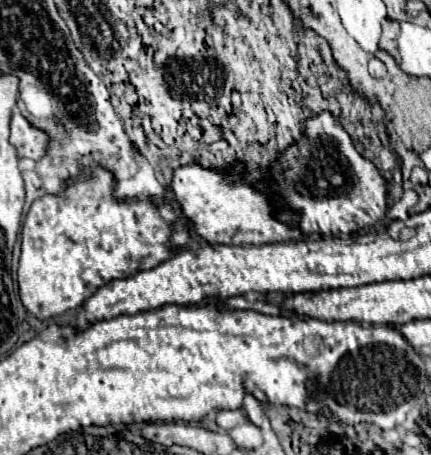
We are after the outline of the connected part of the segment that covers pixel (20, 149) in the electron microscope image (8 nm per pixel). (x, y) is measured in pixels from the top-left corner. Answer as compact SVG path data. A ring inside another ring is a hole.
M14 108L12 122L10 122L10 144L16 148L18 158L38 160L44 156L48 138L44 132L32 128L28 120L20 114L20 110Z

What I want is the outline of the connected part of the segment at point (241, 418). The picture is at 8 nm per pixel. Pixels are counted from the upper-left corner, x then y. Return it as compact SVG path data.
M218 410L214 416L218 428L222 430L232 430L238 424L246 422L246 414L242 410Z

